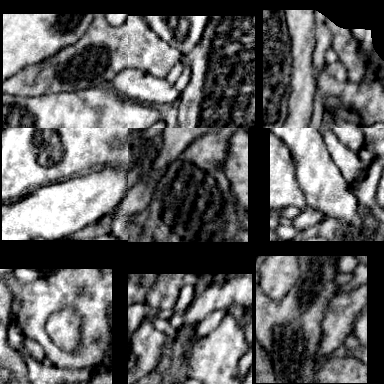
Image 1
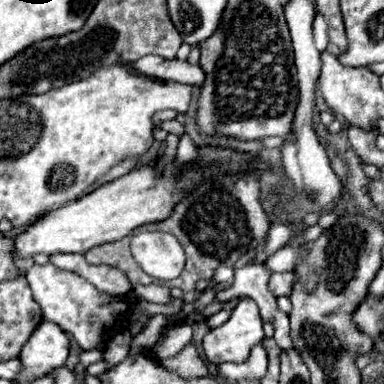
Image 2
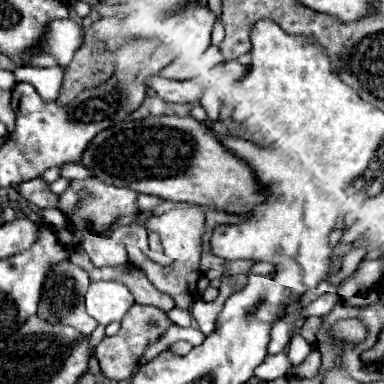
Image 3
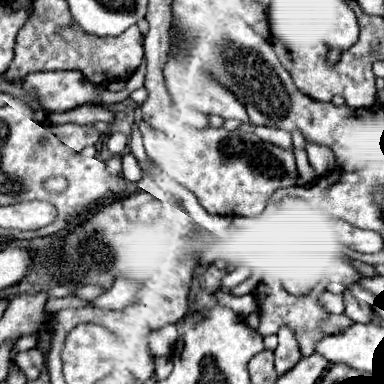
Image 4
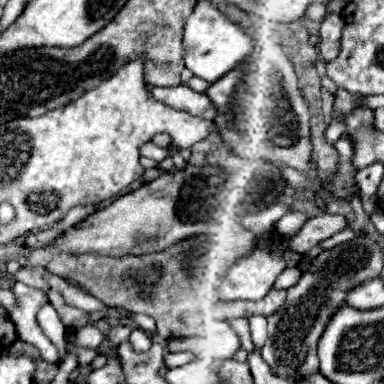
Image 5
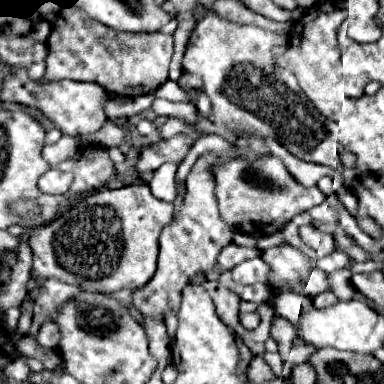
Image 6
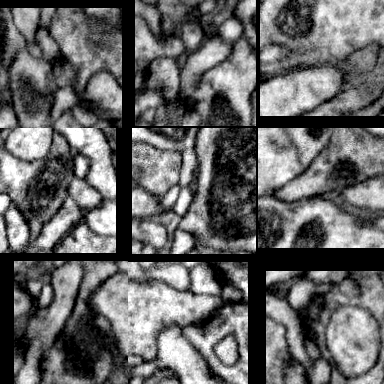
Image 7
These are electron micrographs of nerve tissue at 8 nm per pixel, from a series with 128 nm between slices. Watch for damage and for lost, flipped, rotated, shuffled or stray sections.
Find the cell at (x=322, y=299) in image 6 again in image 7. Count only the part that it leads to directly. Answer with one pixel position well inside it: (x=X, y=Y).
(x=90, y=199)

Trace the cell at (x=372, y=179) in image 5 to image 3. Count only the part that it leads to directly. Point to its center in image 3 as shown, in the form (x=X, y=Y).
(x=1, y=100)

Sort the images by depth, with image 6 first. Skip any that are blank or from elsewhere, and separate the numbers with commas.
6, 4, 7, 1, 2, 5, 3

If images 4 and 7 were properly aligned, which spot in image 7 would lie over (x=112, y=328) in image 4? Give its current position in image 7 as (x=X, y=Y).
(x=381, y=318)

